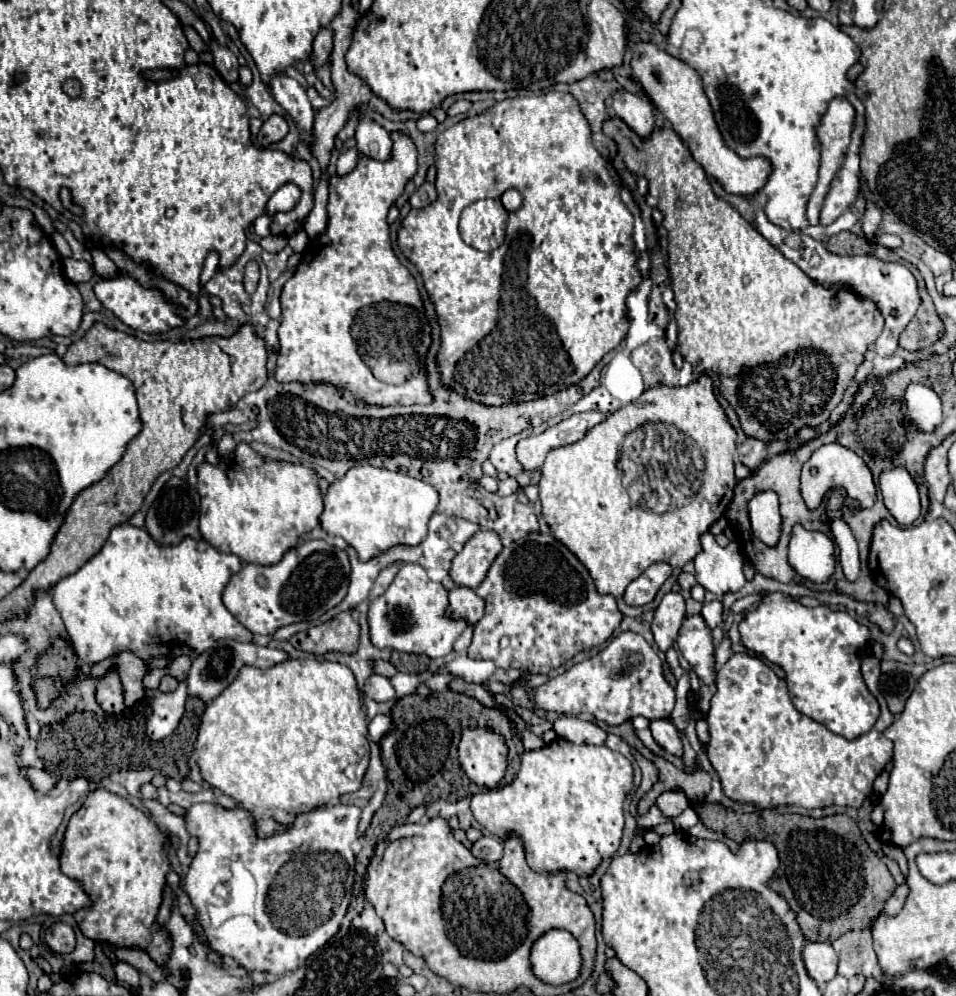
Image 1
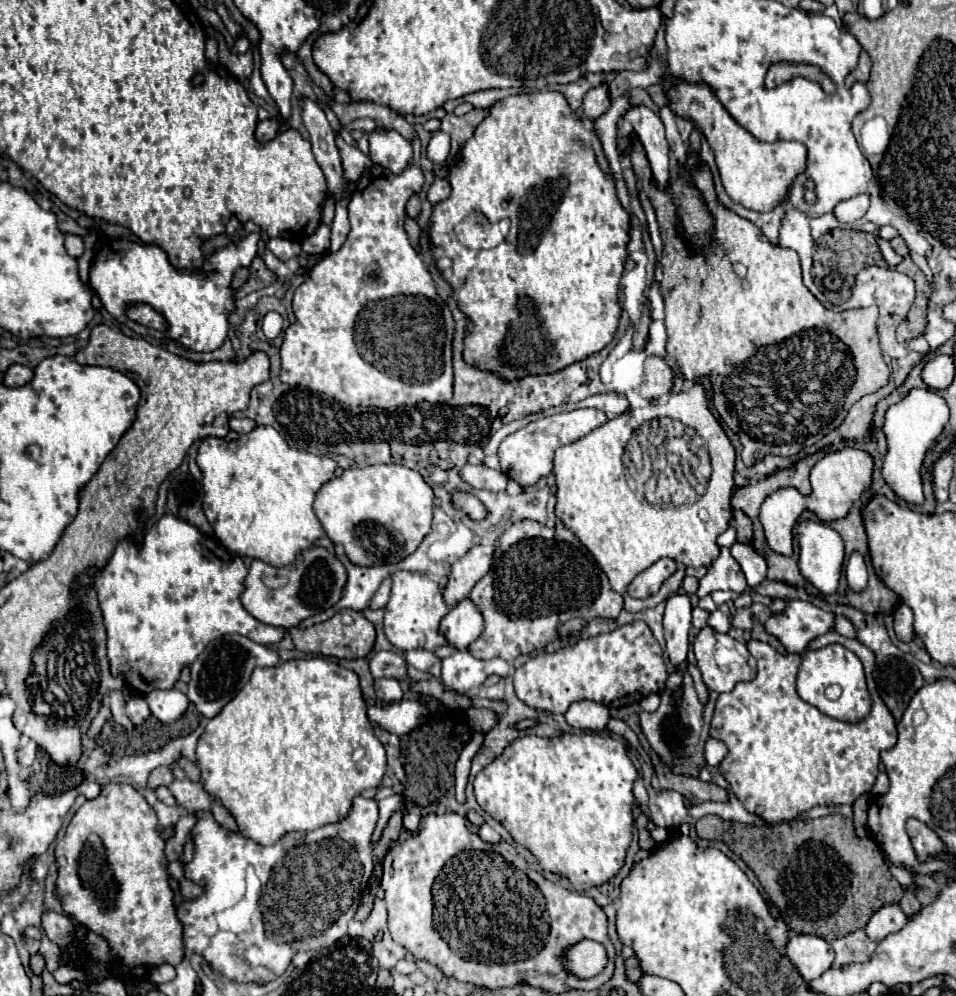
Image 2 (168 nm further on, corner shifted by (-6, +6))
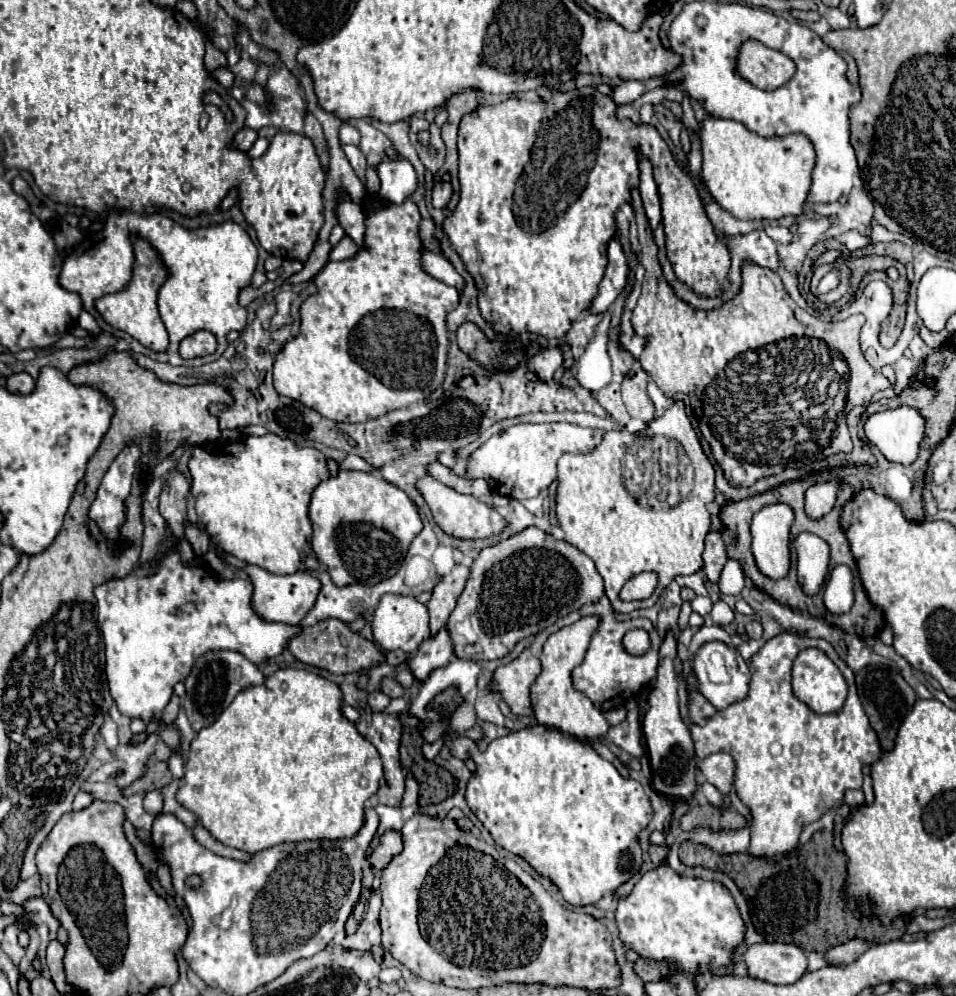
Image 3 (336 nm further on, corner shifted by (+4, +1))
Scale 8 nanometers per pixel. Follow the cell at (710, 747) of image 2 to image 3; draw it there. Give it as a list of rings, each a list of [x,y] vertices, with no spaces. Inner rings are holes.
[[[712,753],[702,761],[702,775],[712,783],[722,795],[728,795],[734,789],[734,769],[736,763],[728,753]]]

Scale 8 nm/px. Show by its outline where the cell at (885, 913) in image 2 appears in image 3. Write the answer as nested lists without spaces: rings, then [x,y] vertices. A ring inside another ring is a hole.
[[[852,939],[844,945],[838,945],[838,947],[832,947],[826,951],[826,957],[828,957],[828,965],[848,965],[852,961],[856,961],[870,945],[874,943],[868,943],[868,941],[858,941],[858,939]]]

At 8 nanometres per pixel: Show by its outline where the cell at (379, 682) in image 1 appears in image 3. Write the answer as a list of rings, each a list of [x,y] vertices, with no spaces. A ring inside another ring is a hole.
[[[374,691],[374,693],[368,695],[368,705],[374,713],[384,711],[388,707],[388,703],[390,703],[390,697],[386,697],[382,691]]]

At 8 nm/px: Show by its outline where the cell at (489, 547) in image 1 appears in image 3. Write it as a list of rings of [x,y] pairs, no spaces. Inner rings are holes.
[[[456,565],[452,573],[442,577],[432,593],[432,599],[428,601],[428,613],[430,613],[430,635],[434,637],[440,629],[446,627],[446,621],[456,607],[456,601],[464,589],[464,583],[470,575],[470,569],[464,565]]]

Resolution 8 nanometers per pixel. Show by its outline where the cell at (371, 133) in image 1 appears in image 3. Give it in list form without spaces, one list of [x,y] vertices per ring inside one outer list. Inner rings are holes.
[[[402,157],[380,163],[378,175],[382,181],[380,197],[390,205],[400,205],[400,201],[406,201],[408,197],[412,197],[412,193],[418,187],[418,175],[414,167],[410,165],[410,161]]]

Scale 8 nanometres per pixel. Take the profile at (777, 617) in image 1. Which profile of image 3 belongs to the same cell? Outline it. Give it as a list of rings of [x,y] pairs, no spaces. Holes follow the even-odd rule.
[[[804,649],[792,669],[792,687],[800,701],[804,701],[816,713],[834,713],[844,705],[844,697],[848,693],[846,681],[838,667],[820,651],[820,649]]]

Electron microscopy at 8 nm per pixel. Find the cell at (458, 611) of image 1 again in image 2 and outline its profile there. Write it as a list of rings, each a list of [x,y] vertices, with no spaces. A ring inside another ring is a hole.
[[[464,598],[452,606],[452,610],[440,622],[440,632],[448,638],[448,644],[456,646],[458,650],[466,650],[482,634],[482,628],[482,614],[478,608],[474,608],[470,598]]]

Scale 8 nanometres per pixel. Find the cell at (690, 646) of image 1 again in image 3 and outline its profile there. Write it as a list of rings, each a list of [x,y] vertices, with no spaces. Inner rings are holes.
[[[706,643],[698,650],[698,655],[694,659],[694,671],[698,677],[698,691],[720,711],[736,701],[742,701],[748,695],[750,687],[750,669],[744,663],[742,655],[724,643]],[[726,657],[726,659],[724,659]]]

